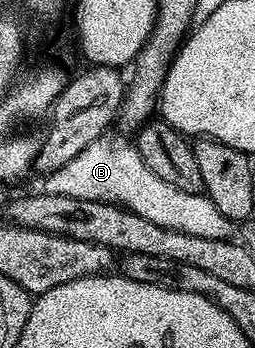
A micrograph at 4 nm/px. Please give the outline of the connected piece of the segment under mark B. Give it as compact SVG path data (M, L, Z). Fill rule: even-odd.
M114 130L103 132L100 138L94 139L76 154L75 158L69 159L64 166L51 171L48 178L42 184L42 190L48 194L62 194L64 197L80 198L81 201L104 201L108 204L116 204L127 208L140 217L148 219L156 225L164 226L166 229L178 229L181 233L192 234L200 238L216 238L227 240L233 237L233 221L224 217L220 210L216 209L205 193L196 193L180 190L178 186L164 181L148 169L147 163L141 158L137 147L130 143Z

